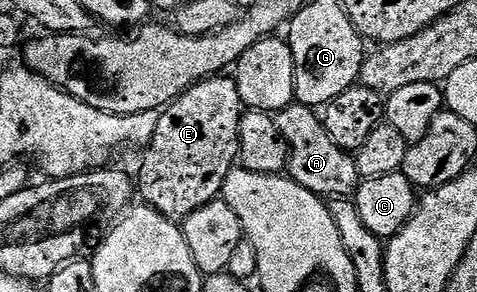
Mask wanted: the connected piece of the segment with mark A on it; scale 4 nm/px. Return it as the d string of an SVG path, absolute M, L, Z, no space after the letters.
M293 102L288 108L274 113L274 117L277 130L281 130L281 138L287 143L290 179L320 198L354 197L361 183L356 157L341 151L333 138L329 138L320 113L306 104Z

